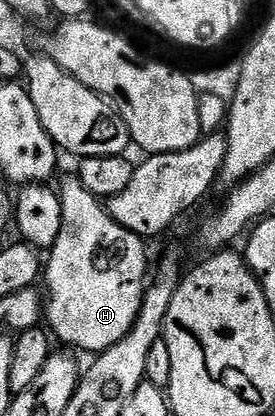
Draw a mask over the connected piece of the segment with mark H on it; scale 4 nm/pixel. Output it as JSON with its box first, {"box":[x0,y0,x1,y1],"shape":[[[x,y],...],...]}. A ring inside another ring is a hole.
{"box":[44,178,148,354],"shape":[[[70,178],[60,187],[60,195],[62,197],[62,225],[60,226],[60,238],[56,238],[54,247],[49,249],[48,259],[44,264],[44,284],[46,280],[46,288],[44,287],[44,320],[48,325],[49,331],[55,337],[59,336],[66,345],[71,349],[79,348],[82,352],[90,352],[89,354],[97,354],[105,350],[108,346],[112,346],[116,342],[120,342],[120,338],[124,338],[132,330],[132,326],[136,322],[136,318],[140,314],[140,306],[142,298],[146,294],[148,287],[148,272],[146,276],[146,244],[147,241],[141,236],[132,234],[132,230],[124,230],[124,226],[120,226],[120,222],[116,222],[110,217],[107,205],[101,200],[97,200],[92,194],[88,194],[88,190],[84,190],[84,186],[76,178]]]}

